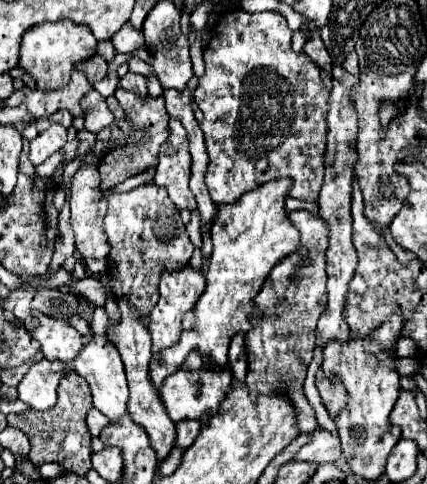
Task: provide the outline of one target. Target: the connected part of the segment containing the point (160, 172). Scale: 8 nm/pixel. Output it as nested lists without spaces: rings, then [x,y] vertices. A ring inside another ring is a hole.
[[[169,121],[169,139],[163,143],[159,153],[159,165],[155,173],[155,183],[165,187],[169,199],[175,203],[179,211],[195,209],[195,197],[189,189],[189,147],[187,147],[187,133],[185,127],[177,121]]]

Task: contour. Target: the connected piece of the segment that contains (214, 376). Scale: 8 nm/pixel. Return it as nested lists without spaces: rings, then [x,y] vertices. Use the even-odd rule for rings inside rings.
[[[175,371],[167,375],[161,389],[157,393],[161,395],[161,403],[173,423],[183,419],[199,419],[203,413],[215,415],[215,409],[219,409],[219,403],[223,401],[223,395],[231,387],[231,373],[229,371]]]

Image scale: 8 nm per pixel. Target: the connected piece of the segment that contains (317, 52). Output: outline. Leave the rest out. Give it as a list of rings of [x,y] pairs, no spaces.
[[[313,23],[309,25],[309,29],[311,29],[311,39],[303,45],[303,53],[305,53],[319,69],[323,69],[323,71],[327,71],[327,73],[331,75],[333,59],[331,59],[331,55],[327,53],[327,49],[325,49],[321,37],[319,37],[319,29],[317,29]]]

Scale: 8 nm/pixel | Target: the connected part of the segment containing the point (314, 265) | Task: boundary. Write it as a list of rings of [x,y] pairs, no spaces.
[[[293,211],[291,223],[301,231],[301,243],[309,249],[311,265],[301,267],[295,279],[289,279],[293,269],[299,265],[299,255],[289,255],[289,259],[283,259],[275,265],[261,293],[257,295],[257,305],[263,311],[263,317],[251,319],[256,328],[251,329],[245,339],[249,351],[249,371],[245,383],[249,387],[251,399],[257,399],[259,393],[275,395],[275,391],[291,399],[299,423],[299,435],[305,435],[319,425],[315,419],[315,411],[305,397],[303,386],[307,365],[311,363],[315,349],[315,325],[327,307],[325,251],[329,227],[319,215],[311,215],[309,211]]]

